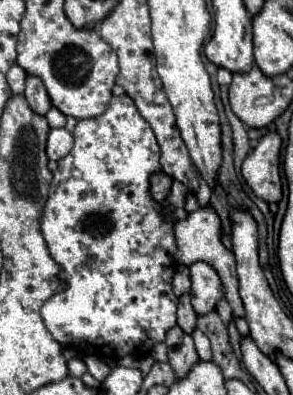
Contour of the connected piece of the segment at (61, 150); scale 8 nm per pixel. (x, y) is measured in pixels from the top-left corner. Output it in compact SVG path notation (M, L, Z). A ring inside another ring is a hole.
M50 129L48 145L46 145L48 159L60 161L62 157L66 157L70 153L72 145L74 145L74 139L72 139L72 135L66 129Z

